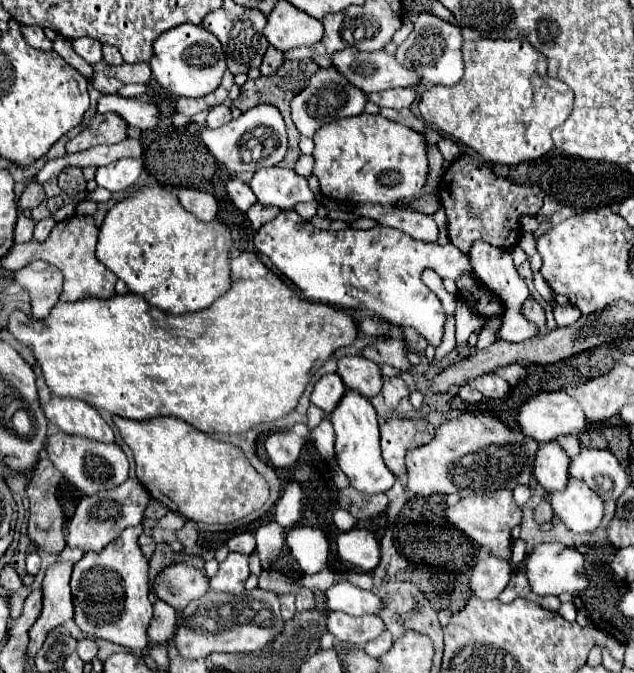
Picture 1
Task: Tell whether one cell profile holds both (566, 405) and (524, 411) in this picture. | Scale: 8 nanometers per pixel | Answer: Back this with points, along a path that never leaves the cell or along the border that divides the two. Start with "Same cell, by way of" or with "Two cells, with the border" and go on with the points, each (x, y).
Same cell, by way of (566, 406)

